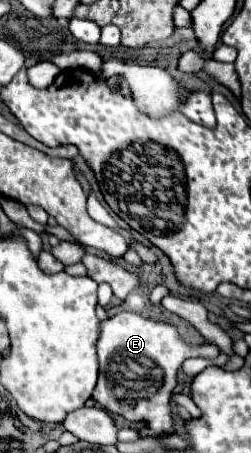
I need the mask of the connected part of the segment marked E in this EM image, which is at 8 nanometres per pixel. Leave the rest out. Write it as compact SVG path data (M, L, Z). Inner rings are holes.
M119 313L101 323L101 337L97 341L97 355L99 355L99 381L93 391L93 399L103 405L111 415L121 415L123 419L139 425L141 437L163 437L173 435L173 415L171 415L171 395L177 385L177 371L189 357L209 357L215 359L219 349L211 343L205 345L189 345L181 339L177 329L169 323L151 321L137 313Z

